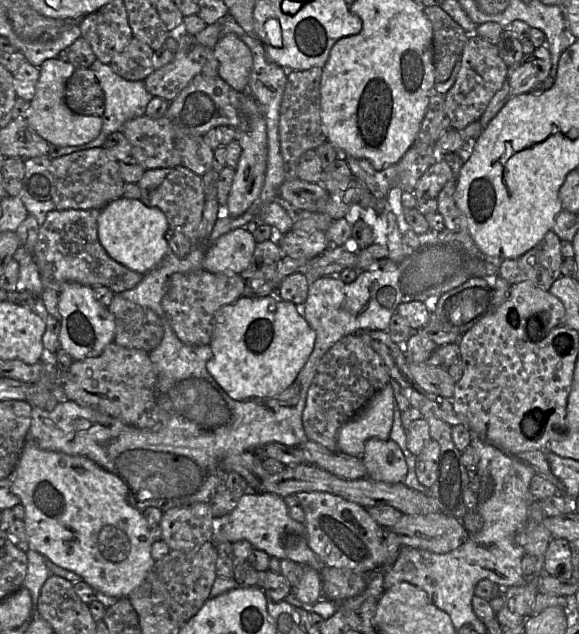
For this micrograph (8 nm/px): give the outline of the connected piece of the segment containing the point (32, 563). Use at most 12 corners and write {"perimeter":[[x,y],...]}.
{"perimeter":[[29,549],[22,586],[29,590],[32,617],[43,584],[51,574],[71,583],[82,581],[36,551]]}

